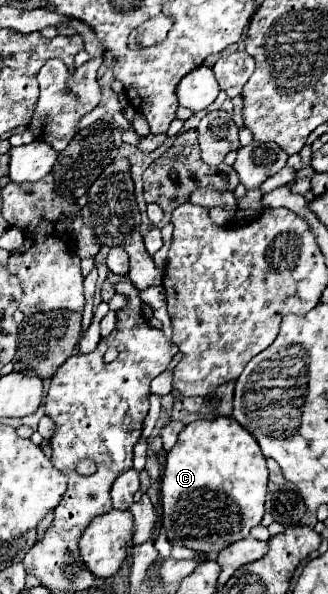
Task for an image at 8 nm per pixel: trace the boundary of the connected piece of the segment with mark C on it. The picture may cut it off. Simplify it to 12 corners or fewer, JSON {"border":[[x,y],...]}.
{"border":[[237,420],[187,424],[161,482],[169,542],[207,554],[265,514]]}

